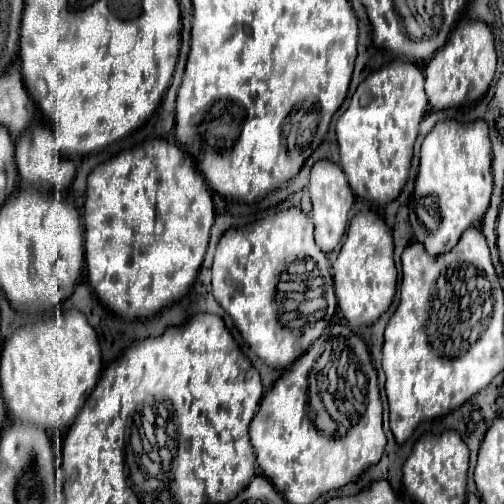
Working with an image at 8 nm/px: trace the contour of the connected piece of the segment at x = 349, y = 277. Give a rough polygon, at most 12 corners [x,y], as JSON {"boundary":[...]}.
{"boundary":[[375,211],[355,215],[333,263],[351,327],[393,303],[393,239]]}

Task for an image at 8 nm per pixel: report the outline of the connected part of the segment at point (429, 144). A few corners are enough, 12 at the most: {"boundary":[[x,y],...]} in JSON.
{"boundary":[[437,123],[409,217],[429,255],[481,223],[487,123]]}

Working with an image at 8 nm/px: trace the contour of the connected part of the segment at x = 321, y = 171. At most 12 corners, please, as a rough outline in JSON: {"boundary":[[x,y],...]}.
{"boundary":[[331,161],[311,169],[315,243],[329,255],[347,231],[353,193]]}

